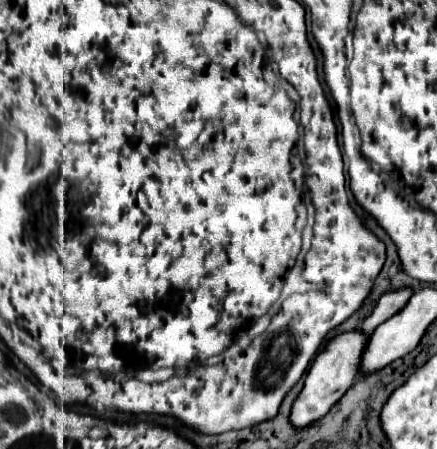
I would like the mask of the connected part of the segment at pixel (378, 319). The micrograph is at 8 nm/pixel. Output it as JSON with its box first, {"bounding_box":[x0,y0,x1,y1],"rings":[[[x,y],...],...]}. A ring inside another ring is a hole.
{"bounding_box":[361,288,413,336],"rings":[[[409,288],[383,294],[383,296],[379,298],[379,302],[377,302],[373,314],[371,314],[369,318],[365,318],[365,322],[361,324],[363,334],[371,336],[373,330],[375,330],[379,324],[383,324],[385,320],[389,320],[393,314],[397,314],[397,312],[407,304],[407,300],[411,298],[411,294],[413,294],[413,292],[411,292]]]}

